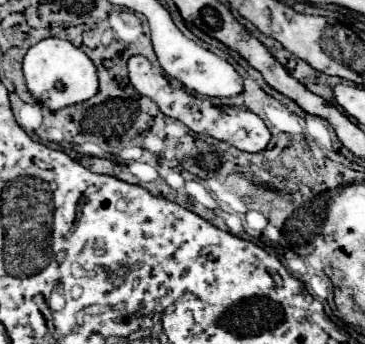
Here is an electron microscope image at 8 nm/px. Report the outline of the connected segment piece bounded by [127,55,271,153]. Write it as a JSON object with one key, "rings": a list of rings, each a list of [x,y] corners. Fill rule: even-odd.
{"rings":[[[135,55],[129,59],[129,81],[131,85],[145,97],[153,99],[157,103],[157,107],[167,115],[167,117],[173,117],[173,119],[179,119],[183,121],[191,131],[195,133],[205,133],[209,137],[215,137],[219,141],[225,141],[241,151],[247,151],[247,153],[259,153],[267,147],[269,139],[271,139],[271,133],[269,129],[265,127],[263,119],[257,117],[255,113],[247,111],[247,109],[241,109],[241,107],[215,107],[209,99],[201,99],[201,97],[195,97],[195,95],[189,95],[185,89],[175,89],[171,87],[171,83],[153,71],[151,63],[141,57],[141,55]]]}

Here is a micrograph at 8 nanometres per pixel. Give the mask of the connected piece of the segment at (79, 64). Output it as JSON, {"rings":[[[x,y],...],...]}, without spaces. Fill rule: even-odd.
{"rings":[[[51,37],[33,45],[23,59],[23,73],[31,95],[39,99],[43,105],[47,105],[51,111],[57,111],[67,105],[83,103],[99,91],[97,67],[79,47],[75,47],[65,39]],[[57,83],[61,83],[63,89],[57,89]]]}

